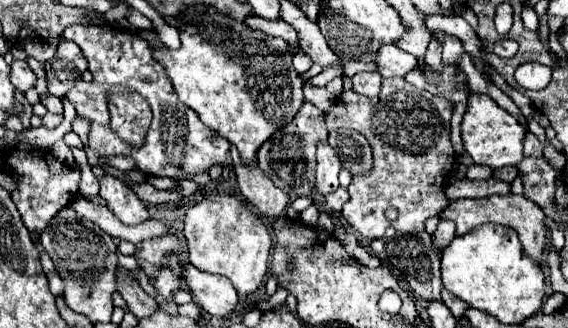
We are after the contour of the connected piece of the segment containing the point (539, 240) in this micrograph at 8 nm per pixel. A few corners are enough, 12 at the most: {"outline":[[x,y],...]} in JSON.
{"outline":[[522,195],[458,199],[440,213],[456,235],[484,223],[512,227],[544,263],[546,215]]}

